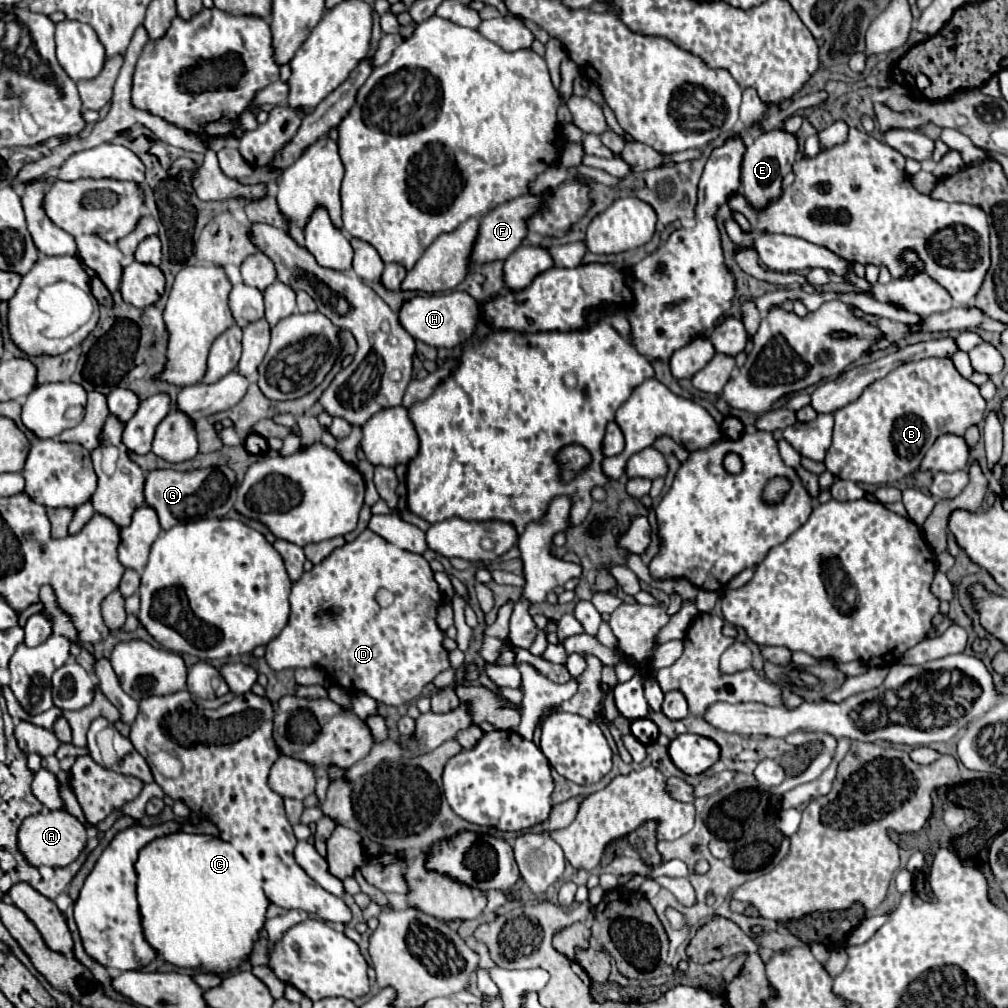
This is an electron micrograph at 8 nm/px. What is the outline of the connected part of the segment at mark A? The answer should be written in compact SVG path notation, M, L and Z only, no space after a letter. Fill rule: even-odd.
M45 810L45 812L33 814L25 818L19 830L19 850L33 866L43 866L43 864L51 868L69 866L71 862L77 860L77 856L83 852L85 846L87 846L85 826L65 810L55 810L55 812Z

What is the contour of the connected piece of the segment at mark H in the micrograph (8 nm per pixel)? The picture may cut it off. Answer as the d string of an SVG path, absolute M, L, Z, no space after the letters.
M445 292L445 294L427 294L415 296L403 302L399 310L399 324L415 338L435 348L453 348L467 338L471 338L477 322L479 322L479 306L465 292Z

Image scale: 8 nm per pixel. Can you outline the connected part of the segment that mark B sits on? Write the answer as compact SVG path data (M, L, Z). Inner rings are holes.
M925 358L917 362L907 362L905 366L899 366L897 370L889 372L885 378L879 378L869 384L857 400L835 412L833 444L827 450L825 466L837 478L853 480L857 484L893 484L919 470L925 452L941 434L951 432L963 436L971 424L979 424L983 420L983 412L985 400L981 398L979 388L965 380L955 370L949 358Z

